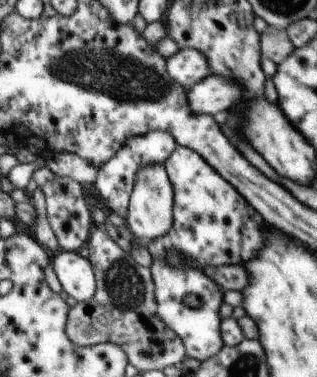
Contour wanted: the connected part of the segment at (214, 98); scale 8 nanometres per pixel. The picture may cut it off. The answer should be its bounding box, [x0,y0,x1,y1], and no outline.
[187,74,243,114]

